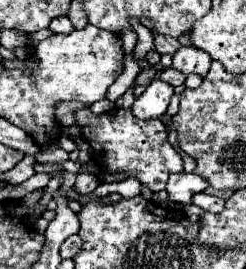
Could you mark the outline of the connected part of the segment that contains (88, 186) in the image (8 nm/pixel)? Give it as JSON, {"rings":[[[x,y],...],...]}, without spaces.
{"rings":[[[83,170],[77,174],[77,182],[75,182],[75,190],[81,194],[91,194],[95,188],[99,186],[99,180],[95,178],[93,172]]]}

